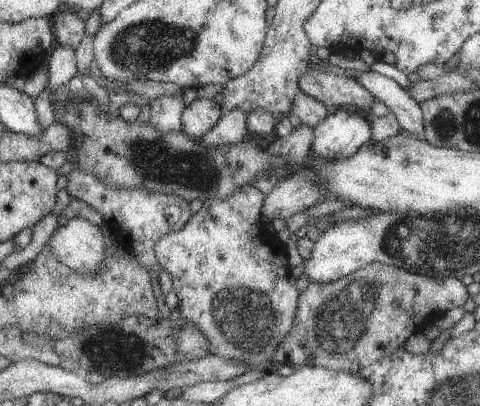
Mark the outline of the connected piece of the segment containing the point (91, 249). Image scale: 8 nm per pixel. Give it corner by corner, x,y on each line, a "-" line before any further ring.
77,216
58,225
49,241
57,259
78,274
96,272
104,260
104,248
108,244
99,226

